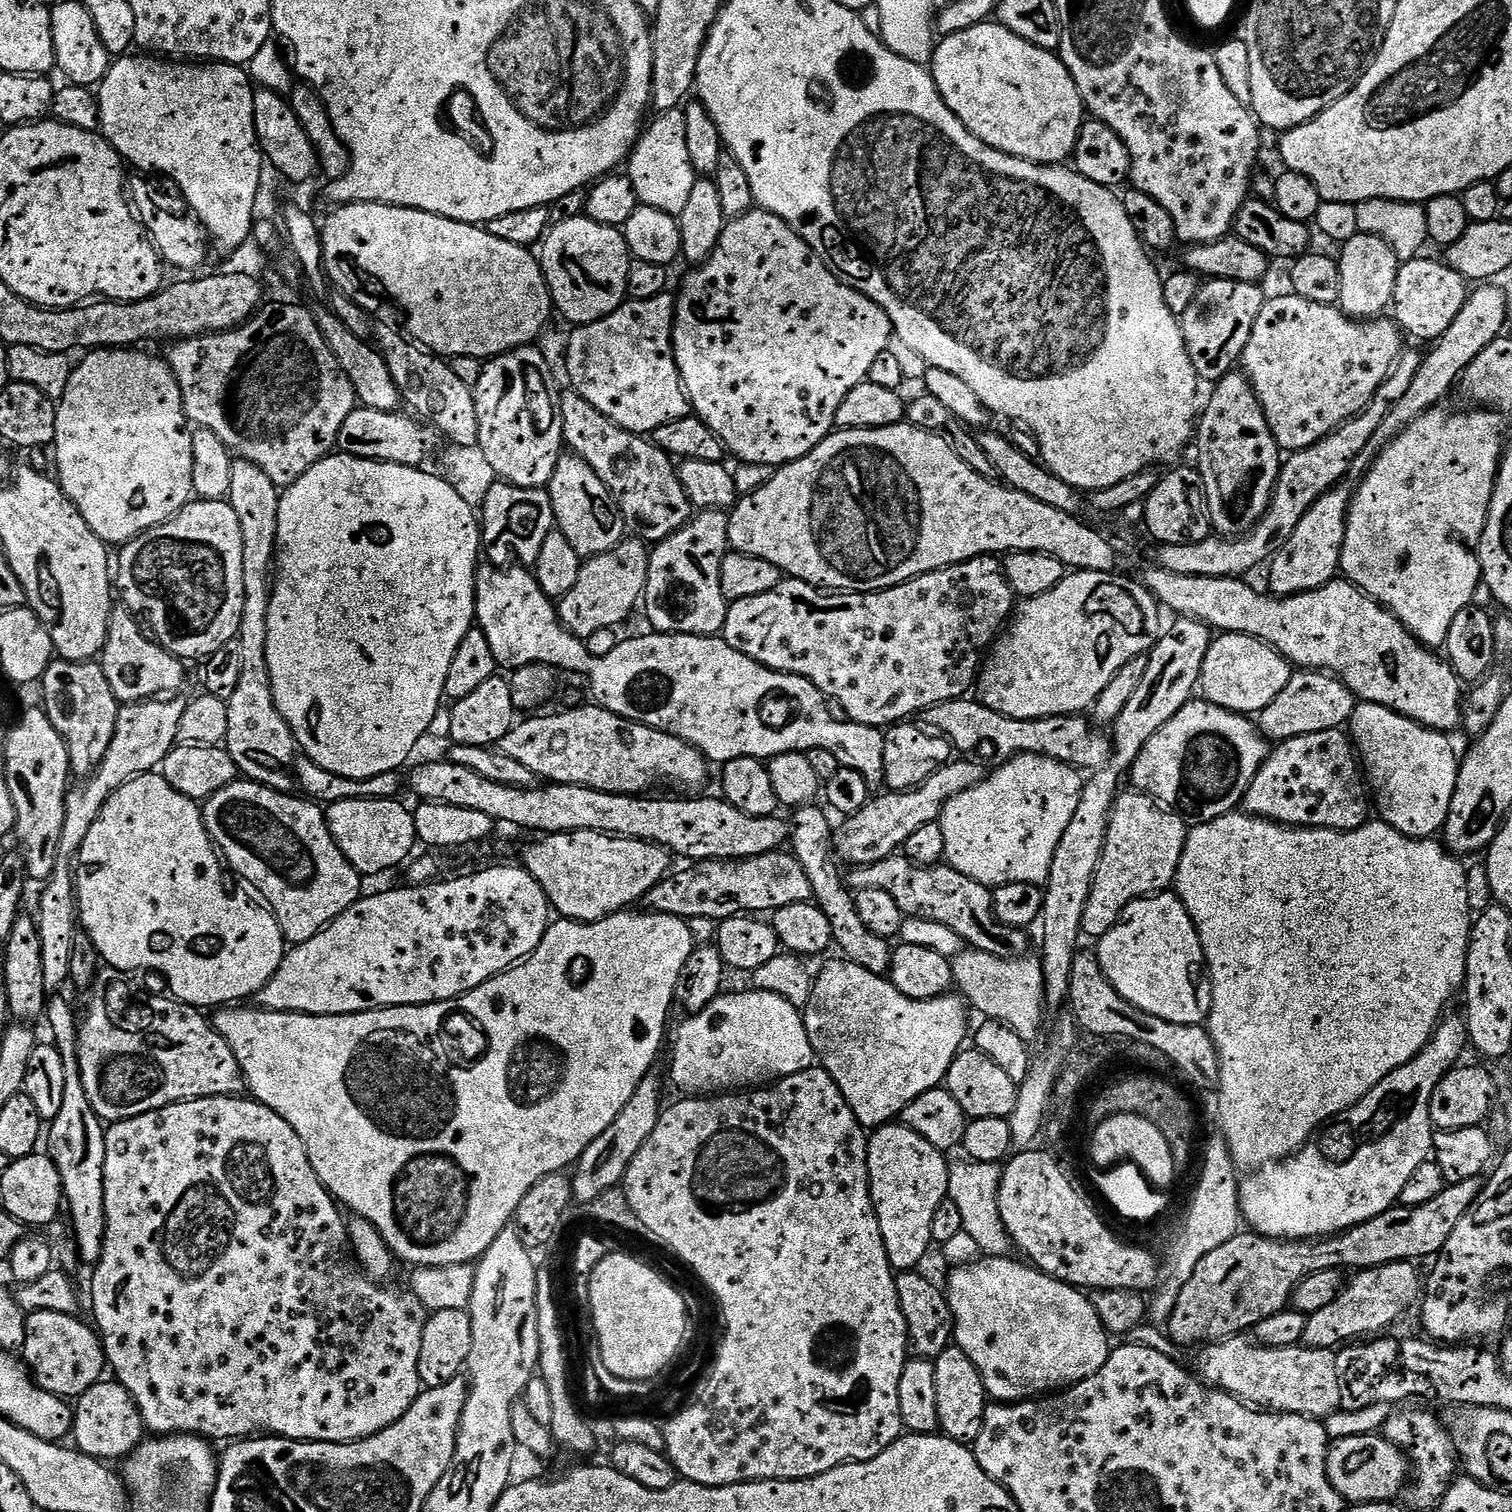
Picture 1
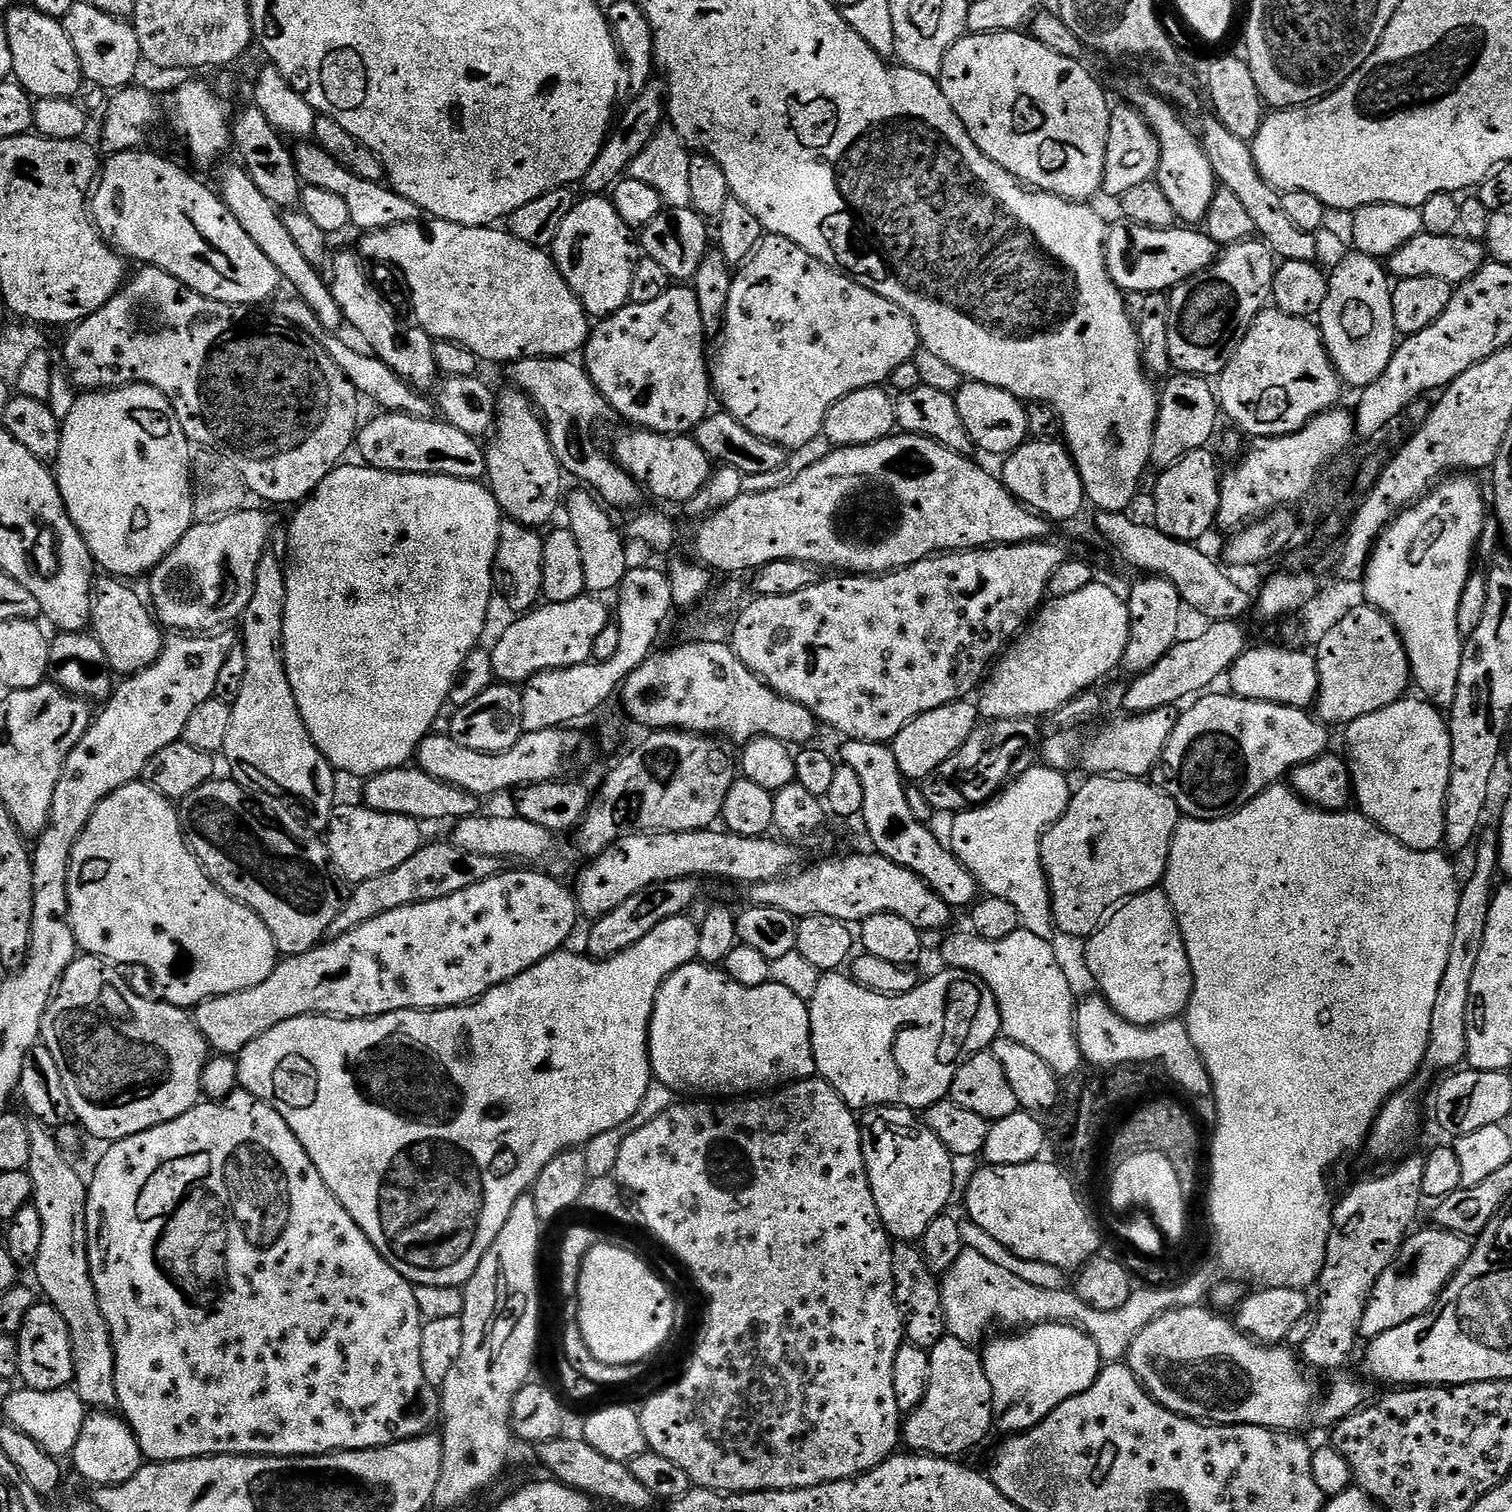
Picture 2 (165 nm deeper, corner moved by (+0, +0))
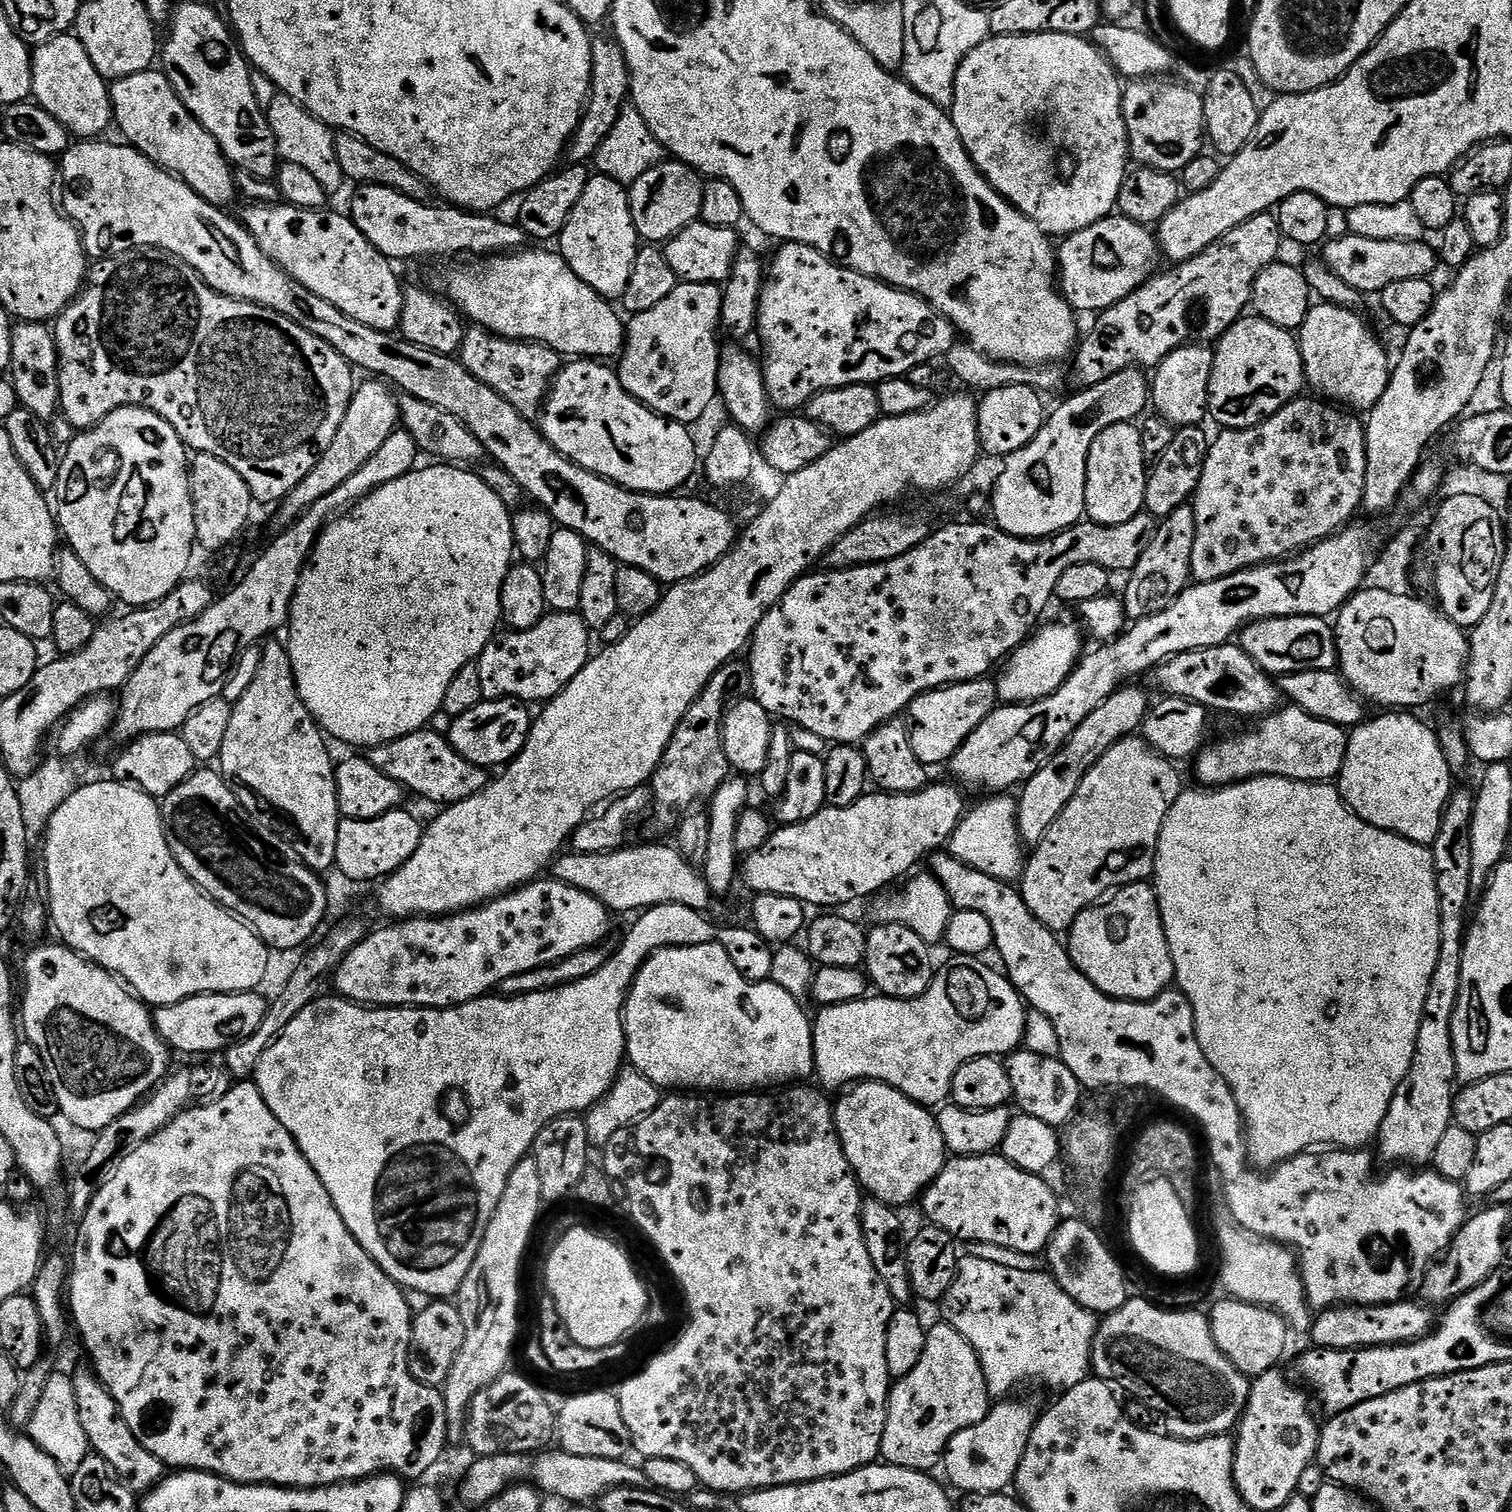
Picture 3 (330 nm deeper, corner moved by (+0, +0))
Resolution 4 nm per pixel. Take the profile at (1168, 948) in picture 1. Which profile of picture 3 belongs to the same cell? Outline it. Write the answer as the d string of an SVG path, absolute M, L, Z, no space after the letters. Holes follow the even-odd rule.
M1148 882L1127 884L1113 891L1103 902L1084 908L1066 933L1066 947L1074 966L1078 966L1078 970L1086 974L1094 986L1098 986L1098 990L1115 1000L1153 1000L1158 994L1169 991L1176 978L1174 958L1170 958L1170 942L1166 942L1156 889Z

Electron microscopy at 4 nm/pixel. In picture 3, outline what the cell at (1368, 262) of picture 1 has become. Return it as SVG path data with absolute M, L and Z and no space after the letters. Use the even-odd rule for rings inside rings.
M1316 302L1308 309L1304 324L1298 330L1300 353L1304 363L1304 379L1307 387L1313 388L1316 391L1313 393L1319 394L1325 401L1335 402L1348 410L1373 408L1378 402L1378 398L1382 398L1390 375L1390 360L1388 364L1388 356L1384 353L1379 338L1364 325L1364 320L1359 316L1360 314L1359 311L1343 308L1337 304Z

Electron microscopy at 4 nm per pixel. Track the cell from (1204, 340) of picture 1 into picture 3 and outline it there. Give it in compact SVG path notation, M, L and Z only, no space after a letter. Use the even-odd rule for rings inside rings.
M1263 212L1251 216L1246 222L1234 226L1218 242L1206 246L1194 258L1179 261L1165 276L1153 275L1138 290L1134 290L1119 304L1110 306L1105 312L1099 313L1088 332L1088 337L1079 341L1075 349L1076 373L1071 373L1070 380L1076 383L1077 389L1098 386L1106 382L1114 374L1118 374L1126 366L1139 366L1144 370L1155 369L1162 358L1169 356L1187 344L1211 345L1230 330L1234 321L1245 315L1246 309L1252 302L1252 287L1258 274L1266 266L1277 263L1282 245L1280 227L1272 212Z

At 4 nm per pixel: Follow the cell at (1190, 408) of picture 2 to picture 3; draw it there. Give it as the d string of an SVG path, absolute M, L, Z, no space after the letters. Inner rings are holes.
M1187 344L1157 364L1150 376L1150 404L1155 415L1179 430L1203 425L1208 416L1208 387L1215 351L1202 344Z

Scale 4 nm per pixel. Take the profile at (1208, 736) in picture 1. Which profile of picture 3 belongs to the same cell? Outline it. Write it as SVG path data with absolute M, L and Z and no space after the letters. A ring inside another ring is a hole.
M1284 706L1257 719L1256 728L1205 743L1195 757L1196 776L1206 788L1224 788L1255 776L1281 776L1287 780L1332 782L1339 777L1346 758L1348 732L1339 724L1314 718L1301 708Z

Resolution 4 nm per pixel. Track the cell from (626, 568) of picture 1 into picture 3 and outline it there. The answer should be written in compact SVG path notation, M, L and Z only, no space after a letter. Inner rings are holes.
M549 611L537 624L521 632L497 631L478 661L484 699L511 698L521 702L554 699L587 666L594 652L591 635L579 611Z

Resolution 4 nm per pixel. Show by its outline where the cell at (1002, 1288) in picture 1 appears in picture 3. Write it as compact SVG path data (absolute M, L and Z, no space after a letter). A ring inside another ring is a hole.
M1016 1398L993 1403L982 1422L954 1434L948 1443L948 1450L942 1457L942 1469L949 1480L947 1483L953 1489L956 1487L958 1491L972 1496L1003 1493L1007 1489L1004 1487L1015 1481L1022 1454L1026 1454L1026 1442L1030 1442L1037 1419L1037 1413L1032 1413L1031 1406L1019 1404Z

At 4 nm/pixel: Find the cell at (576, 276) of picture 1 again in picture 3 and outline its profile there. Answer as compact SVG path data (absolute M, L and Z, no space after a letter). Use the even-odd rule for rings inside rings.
M589 175L586 190L582 190L578 206L574 206L558 237L558 251L570 270L605 300L619 301L626 290L626 282L630 282L630 270L634 270L634 258L641 244L630 214L628 188L614 182L614 178Z

